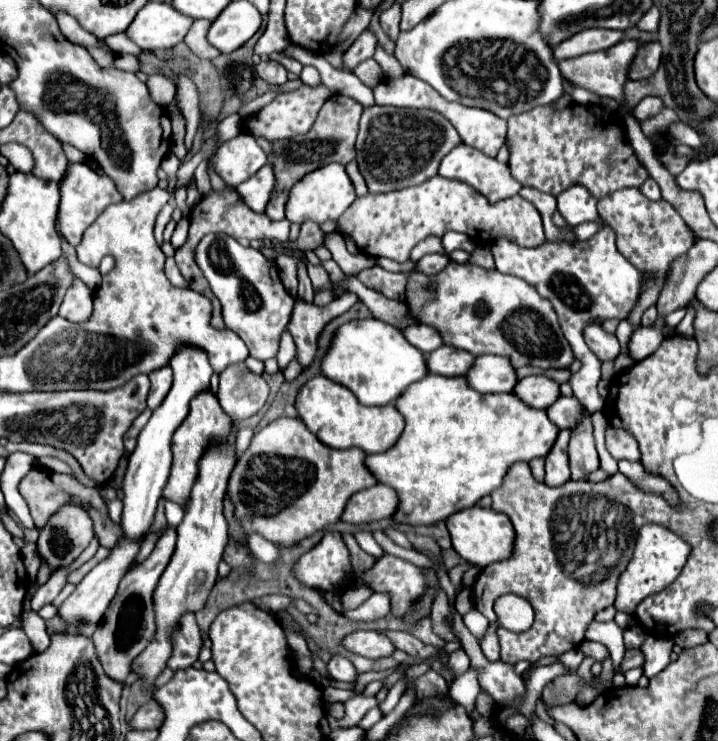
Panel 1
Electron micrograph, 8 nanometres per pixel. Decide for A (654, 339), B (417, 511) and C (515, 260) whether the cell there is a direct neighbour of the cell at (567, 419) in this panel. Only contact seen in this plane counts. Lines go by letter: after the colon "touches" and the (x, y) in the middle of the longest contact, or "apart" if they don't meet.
A: apart
B: touches (551, 420)
C: touches (579, 402)

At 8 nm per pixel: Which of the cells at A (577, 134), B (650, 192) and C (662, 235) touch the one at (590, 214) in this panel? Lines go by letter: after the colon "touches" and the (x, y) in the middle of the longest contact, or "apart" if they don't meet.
A: touches (583, 185)
B: apart
C: touches (598, 213)

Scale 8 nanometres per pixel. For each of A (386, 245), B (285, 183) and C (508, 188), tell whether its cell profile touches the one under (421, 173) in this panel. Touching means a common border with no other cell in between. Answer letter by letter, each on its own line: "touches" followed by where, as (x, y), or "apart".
A: touches (402, 188)
B: touches (357, 134)
C: touches (445, 155)

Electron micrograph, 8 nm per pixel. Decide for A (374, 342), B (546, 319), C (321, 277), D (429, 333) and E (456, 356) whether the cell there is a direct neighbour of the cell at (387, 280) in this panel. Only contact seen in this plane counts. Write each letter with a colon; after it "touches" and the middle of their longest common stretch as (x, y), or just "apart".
A: apart
B: touches (405, 286)
C: apart
D: apart
E: apart

